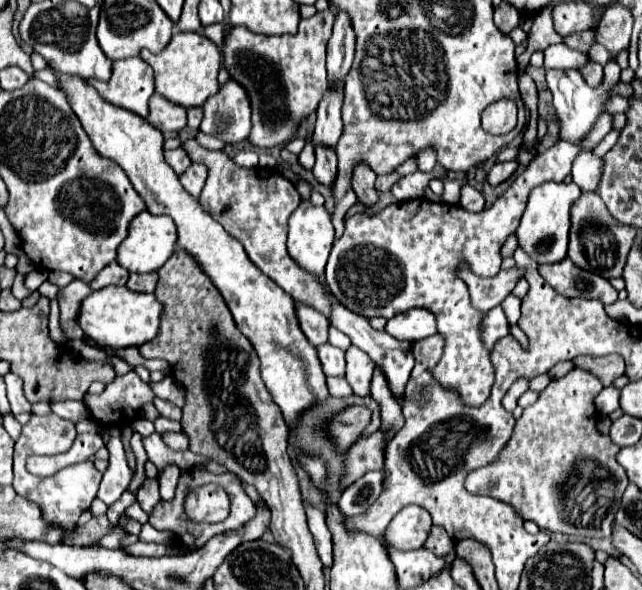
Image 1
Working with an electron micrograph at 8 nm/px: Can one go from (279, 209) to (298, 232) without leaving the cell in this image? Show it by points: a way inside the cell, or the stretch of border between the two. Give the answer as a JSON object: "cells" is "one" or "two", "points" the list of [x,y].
{"cells":"two","points":[[302,200],[289,218],[286,247],[290,257],[295,259],[299,266],[308,270],[308,273],[316,274],[316,277],[319,277],[320,283]]}

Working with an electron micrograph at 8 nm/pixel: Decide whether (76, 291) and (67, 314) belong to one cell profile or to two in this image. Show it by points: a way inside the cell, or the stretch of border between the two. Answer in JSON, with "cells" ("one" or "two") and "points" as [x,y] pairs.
{"cells":"one","points":[[69,303]]}

